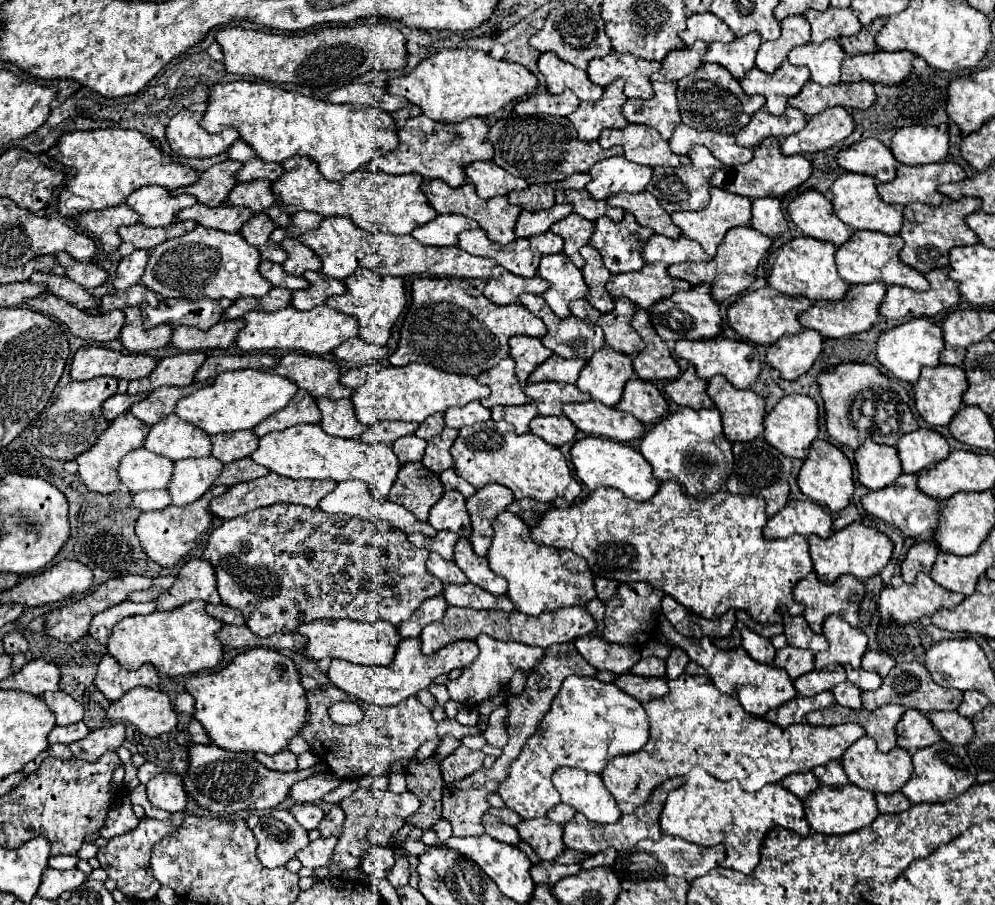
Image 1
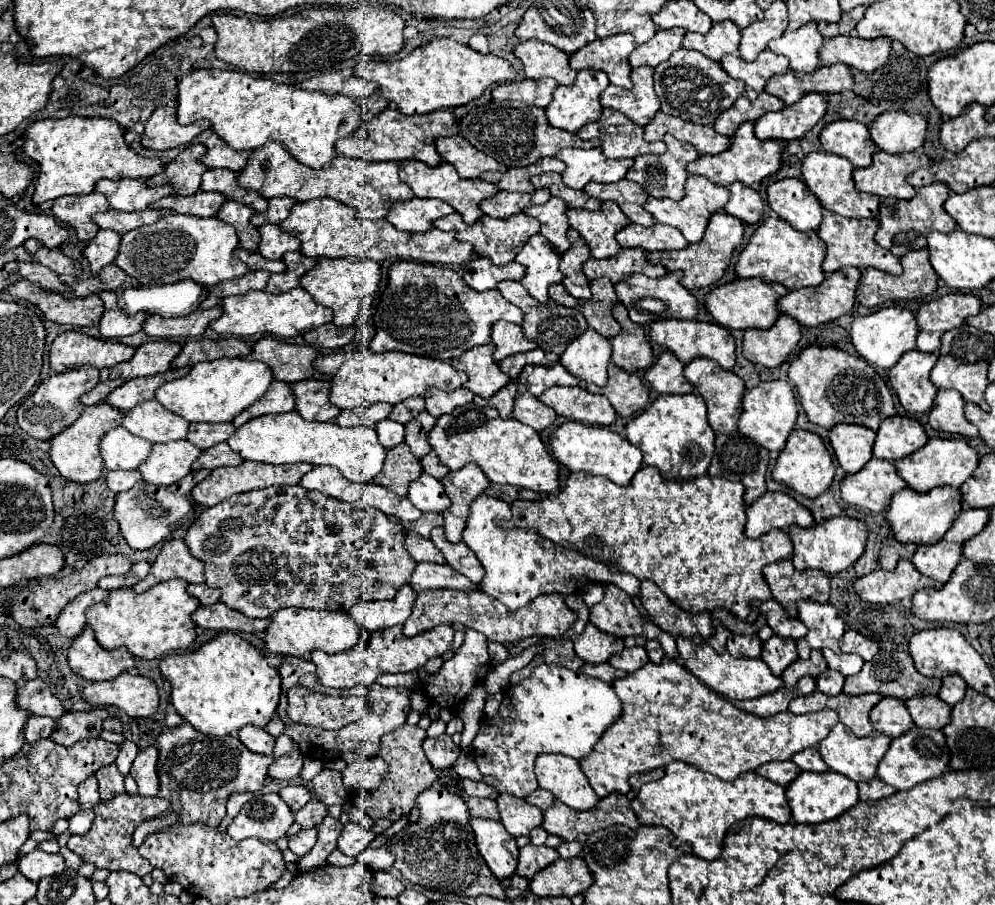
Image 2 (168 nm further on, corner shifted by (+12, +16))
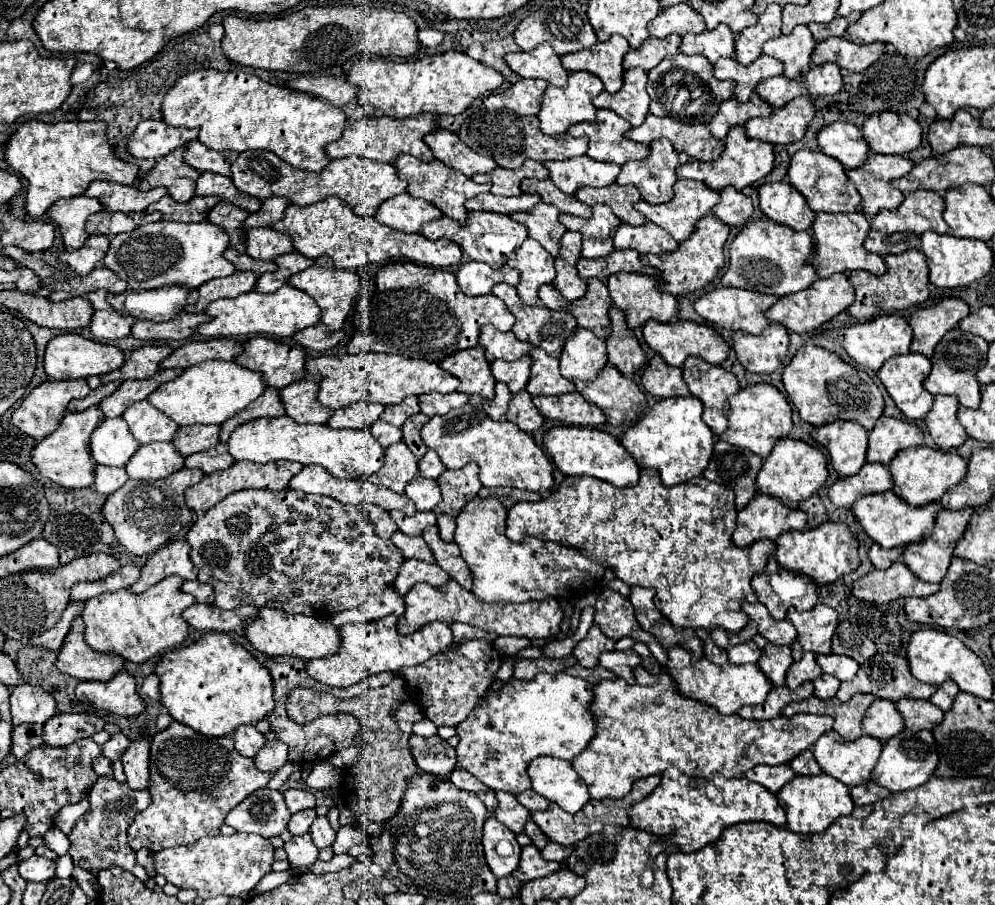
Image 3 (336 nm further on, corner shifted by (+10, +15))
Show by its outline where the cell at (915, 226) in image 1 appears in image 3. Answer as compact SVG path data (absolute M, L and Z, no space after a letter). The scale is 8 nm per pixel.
M916 191L908 193L904 203L896 211L880 211L878 215L872 217L870 221L870 233L864 241L864 247L880 257L886 255L900 255L908 249L920 249L920 237L926 231L934 233L946 233L948 225L942 219L944 213L944 197L938 195L936 191Z

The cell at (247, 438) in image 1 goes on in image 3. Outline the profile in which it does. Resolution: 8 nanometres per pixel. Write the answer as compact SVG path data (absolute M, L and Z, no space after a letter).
M190 425L180 427L174 441L176 449L182 455L192 455L198 451L206 451L220 443L220 427L218 425Z

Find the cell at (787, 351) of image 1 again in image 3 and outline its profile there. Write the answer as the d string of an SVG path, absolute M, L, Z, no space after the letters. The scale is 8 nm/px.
M770 323L762 335L736 331L732 335L734 351L746 371L774 373L786 361L790 335L780 323Z

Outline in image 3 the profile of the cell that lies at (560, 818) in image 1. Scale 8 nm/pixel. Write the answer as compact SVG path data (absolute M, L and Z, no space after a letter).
M532 789L516 795L516 799L518 799L526 809L530 809L532 813L534 813L534 811L544 811L544 809L548 809L548 803L550 803L546 797L538 795L538 793L532 791Z

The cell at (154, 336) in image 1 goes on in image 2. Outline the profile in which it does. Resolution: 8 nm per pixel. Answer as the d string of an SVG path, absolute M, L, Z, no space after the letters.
M100 292L98 296L104 302L104 314L98 324L102 338L122 338L122 336L130 336L142 330L142 324L146 320L144 312L138 312L138 316L130 318L118 308L114 292Z

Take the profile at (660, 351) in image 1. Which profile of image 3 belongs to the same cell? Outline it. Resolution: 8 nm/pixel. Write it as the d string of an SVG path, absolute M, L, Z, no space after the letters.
M612 307L608 311L608 317L612 321L612 335L606 339L608 361L618 367L622 375L632 375L646 365L646 353L634 331L626 327L624 311Z

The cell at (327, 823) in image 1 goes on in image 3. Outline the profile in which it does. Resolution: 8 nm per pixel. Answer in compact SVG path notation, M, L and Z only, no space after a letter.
M308 809L308 811L300 811L300 813L294 813L290 823L288 823L288 831L292 835L302 835L310 829L310 825L314 823L316 819L316 811L314 809Z

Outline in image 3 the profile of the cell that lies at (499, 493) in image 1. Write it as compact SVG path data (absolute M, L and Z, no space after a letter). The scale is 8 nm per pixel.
M468 463L458 471L448 469L440 475L438 485L442 489L442 503L436 505L434 513L438 517L440 537L444 541L452 541L454 531L456 531L456 517L460 509L468 501L472 501L482 489L482 483L478 479L478 465Z

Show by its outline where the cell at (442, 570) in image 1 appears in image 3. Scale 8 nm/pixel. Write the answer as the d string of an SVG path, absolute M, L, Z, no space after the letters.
M396 531L392 535L392 543L402 551L402 555L406 559L420 559L420 561L426 561L426 563L436 561L432 557L432 551L428 549L428 545L426 545L426 541L422 537L408 537L406 533Z

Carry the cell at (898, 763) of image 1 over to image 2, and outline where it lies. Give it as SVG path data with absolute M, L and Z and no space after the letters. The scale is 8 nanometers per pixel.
M836 724L830 734L820 742L818 746L818 752L822 756L822 760L826 762L826 766L832 770L832 772L838 772L854 782L866 782L870 778L876 776L876 768L878 768L878 762L882 760L882 756L886 754L886 748L890 746L890 738L882 732L872 732L870 736L866 738L858 738L854 736L844 724Z

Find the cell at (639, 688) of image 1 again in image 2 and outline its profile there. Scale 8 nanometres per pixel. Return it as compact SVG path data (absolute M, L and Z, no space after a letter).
M604 662L604 664L584 664L582 668L580 668L580 672L582 674L588 674L588 676L592 676L592 678L602 678L602 680L606 680L608 684L620 674L616 668L612 668L608 662Z

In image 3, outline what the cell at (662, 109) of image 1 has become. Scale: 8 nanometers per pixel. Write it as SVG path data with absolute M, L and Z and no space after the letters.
M630 69L624 73L624 87L618 93L602 91L594 97L594 105L600 109L612 109L632 127L640 127L650 109L650 97L646 93L648 75L644 69Z

